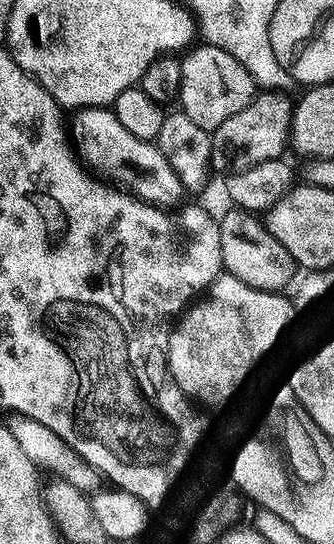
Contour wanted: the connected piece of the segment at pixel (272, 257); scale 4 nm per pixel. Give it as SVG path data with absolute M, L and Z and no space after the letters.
M238 207L228 210L224 217L218 218L223 269L254 289L263 289L267 293L286 290L290 277L297 270L289 251L269 235L266 224L260 218L258 221L254 212Z

